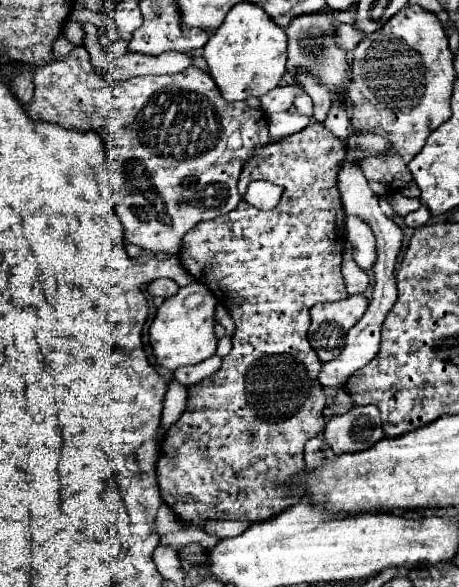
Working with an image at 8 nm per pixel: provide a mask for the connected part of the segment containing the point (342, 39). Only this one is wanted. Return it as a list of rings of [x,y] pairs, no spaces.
[[[341,24],[337,26],[337,32],[335,32],[335,40],[341,48],[345,48],[347,52],[351,52],[357,42],[361,42],[361,38],[365,38],[365,34],[361,34],[359,30],[355,30],[355,26],[347,26],[347,24]]]

